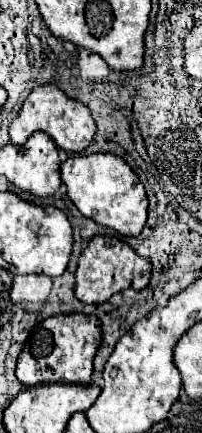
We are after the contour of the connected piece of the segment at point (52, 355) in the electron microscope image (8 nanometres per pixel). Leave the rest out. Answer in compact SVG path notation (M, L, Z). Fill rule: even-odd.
M52 316L42 320L26 340L26 346L22 354L18 356L16 366L16 378L24 386L34 384L90 384L92 382L92 360L98 348L100 332L98 332L98 320L90 320L88 316Z

